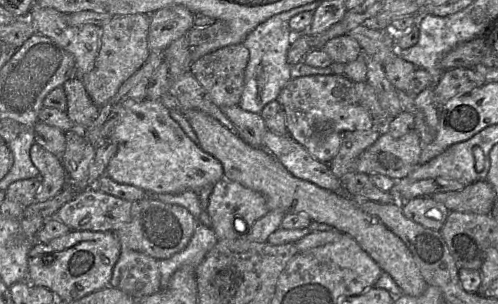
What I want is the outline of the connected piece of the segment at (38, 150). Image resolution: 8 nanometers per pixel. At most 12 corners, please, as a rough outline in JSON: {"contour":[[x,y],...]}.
{"contour":[[36,142],[30,158],[42,176],[35,202],[68,182],[61,159]]}

